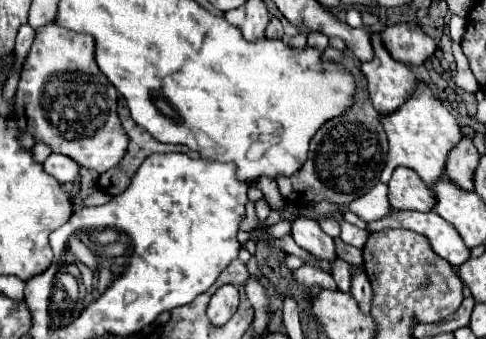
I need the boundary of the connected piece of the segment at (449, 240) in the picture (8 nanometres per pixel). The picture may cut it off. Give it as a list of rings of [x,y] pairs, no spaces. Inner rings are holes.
[[[392,209],[390,215],[368,223],[368,233],[378,233],[384,229],[410,229],[422,233],[430,241],[434,253],[444,257],[454,267],[462,265],[470,257],[470,249],[464,245],[464,241],[460,241],[460,235],[452,229],[452,225],[430,211],[420,213]]]

